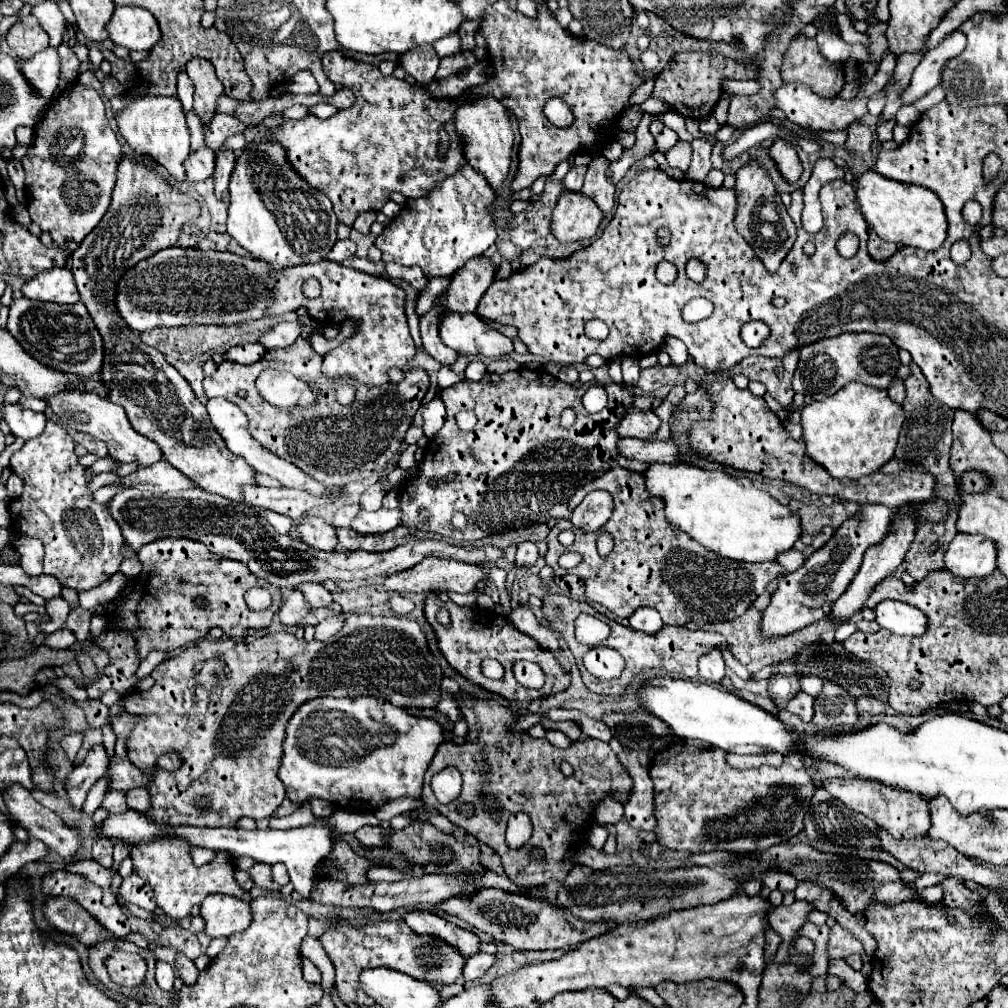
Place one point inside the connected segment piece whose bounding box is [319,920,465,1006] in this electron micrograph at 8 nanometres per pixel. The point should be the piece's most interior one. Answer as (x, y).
(392, 944)

